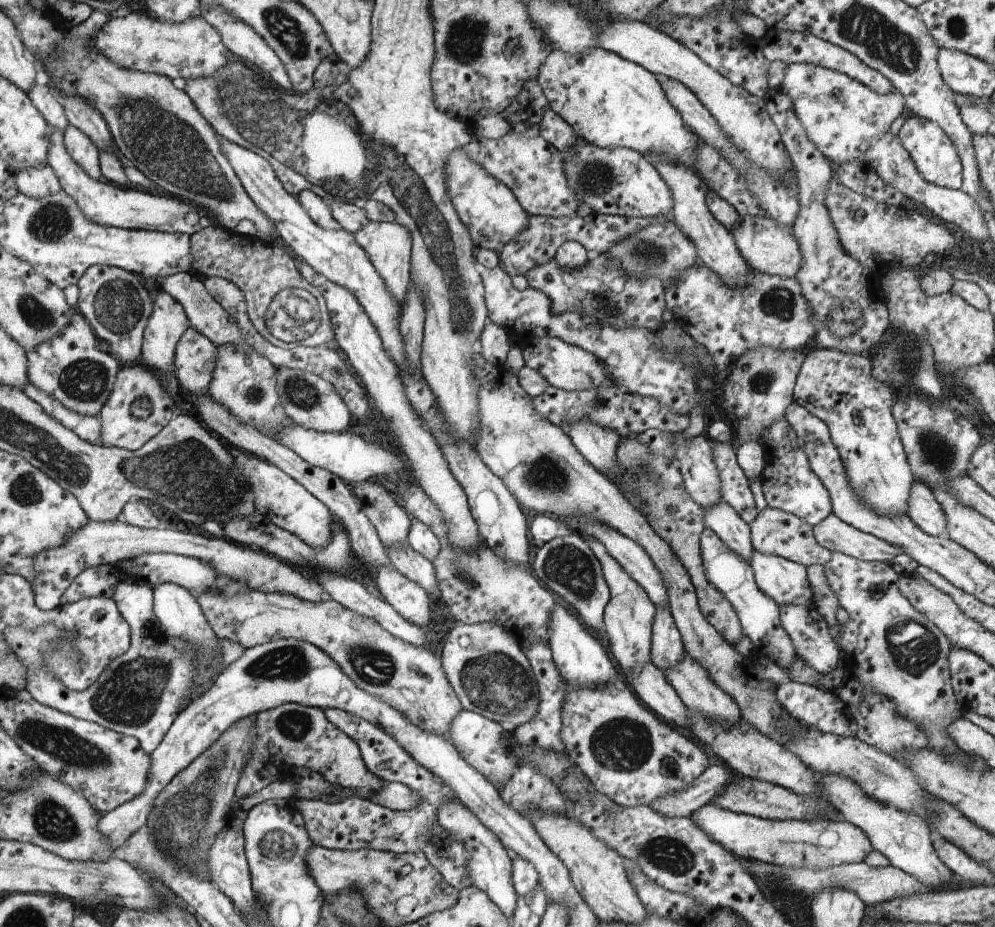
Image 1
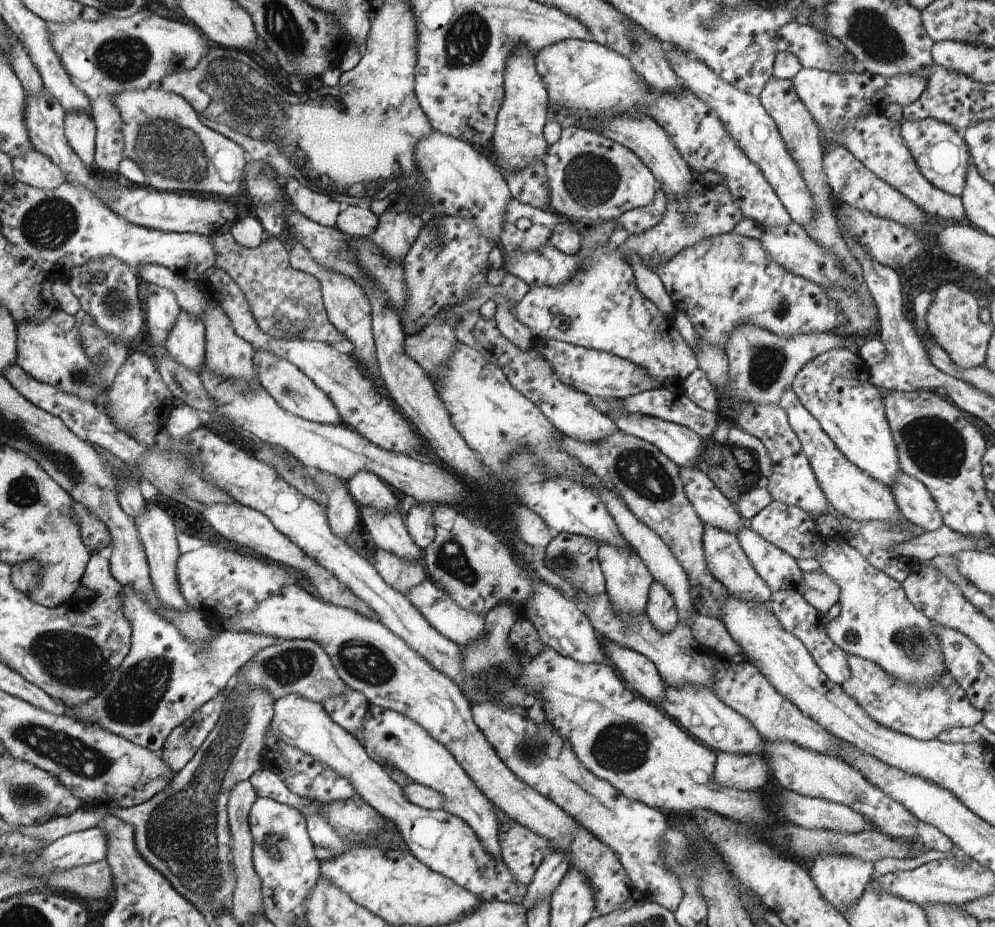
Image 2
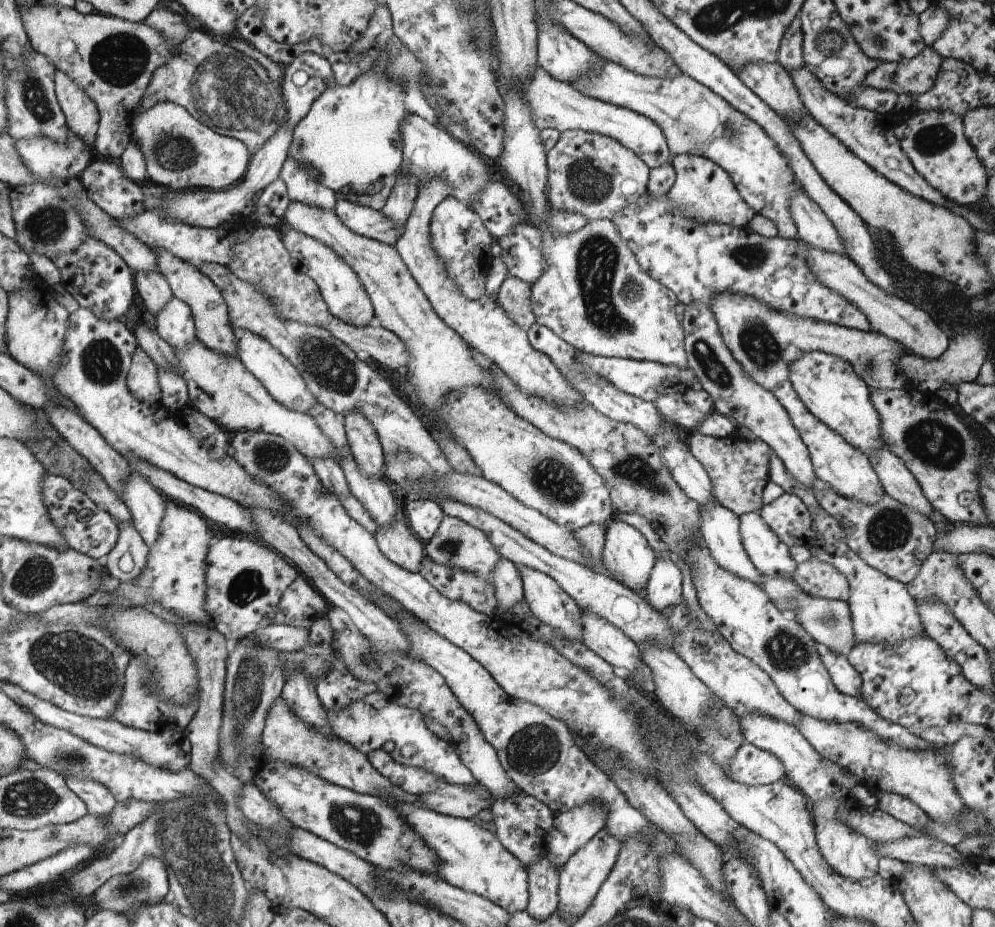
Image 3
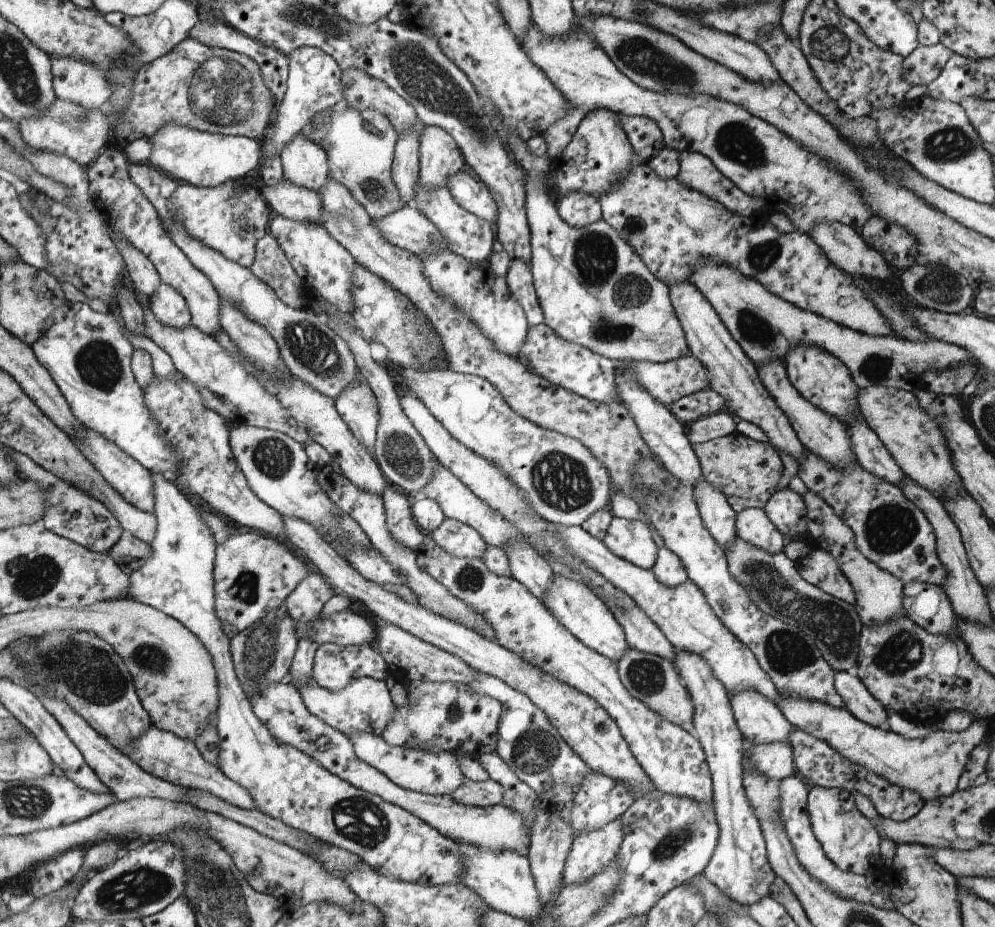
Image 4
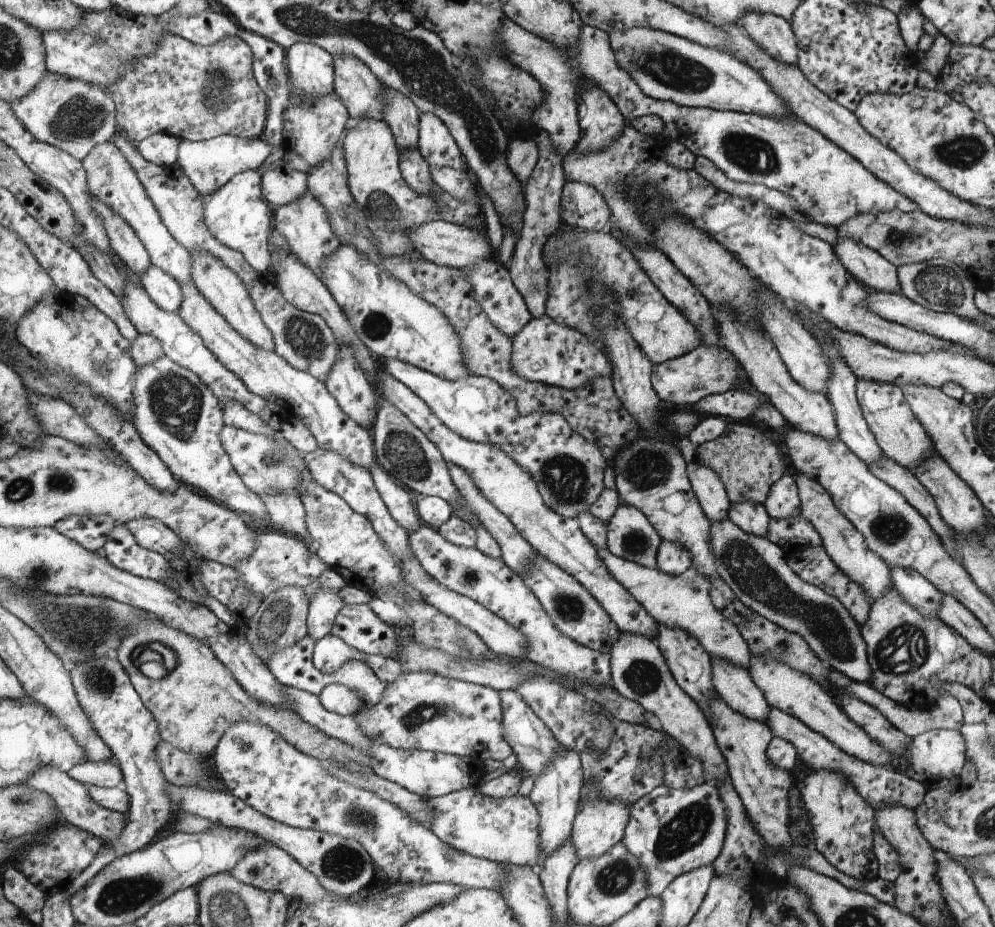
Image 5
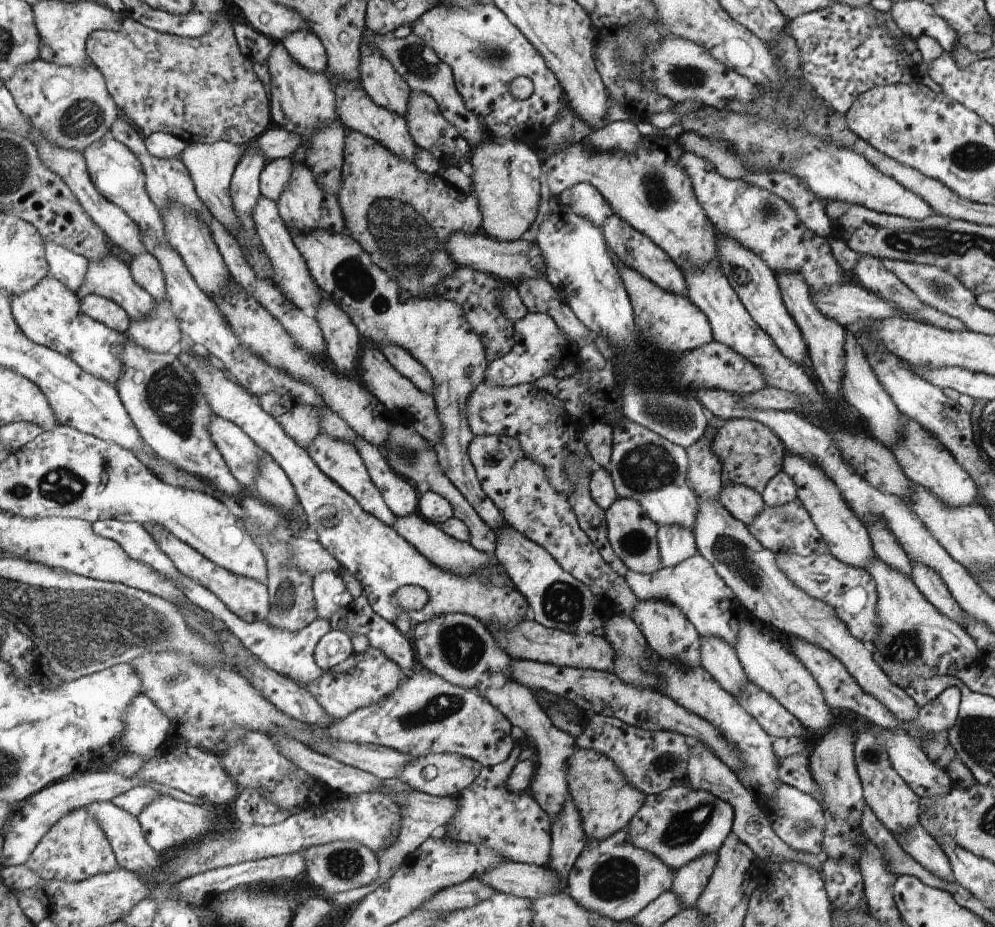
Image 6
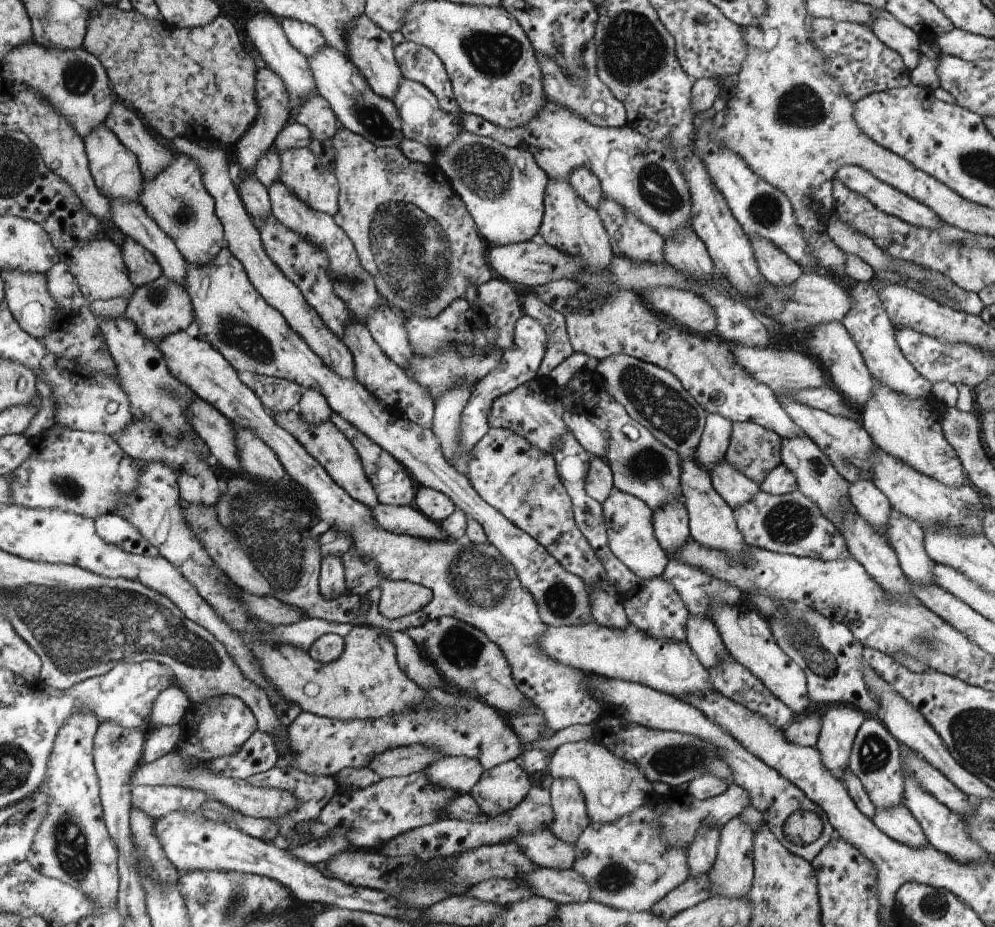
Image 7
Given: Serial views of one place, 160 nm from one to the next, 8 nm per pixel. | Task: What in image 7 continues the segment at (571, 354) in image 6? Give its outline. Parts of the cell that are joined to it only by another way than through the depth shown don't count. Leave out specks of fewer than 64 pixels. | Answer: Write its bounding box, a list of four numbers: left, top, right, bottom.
[461,314,548,454]

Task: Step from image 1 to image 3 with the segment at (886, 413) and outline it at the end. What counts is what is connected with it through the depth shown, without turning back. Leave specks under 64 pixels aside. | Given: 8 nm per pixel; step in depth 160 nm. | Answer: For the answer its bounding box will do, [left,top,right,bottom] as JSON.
[789,351,885,458]

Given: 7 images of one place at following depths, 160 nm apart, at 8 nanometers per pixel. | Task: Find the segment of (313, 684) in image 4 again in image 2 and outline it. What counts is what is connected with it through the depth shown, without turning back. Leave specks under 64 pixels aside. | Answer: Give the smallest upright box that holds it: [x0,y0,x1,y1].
[357,704,500,859]

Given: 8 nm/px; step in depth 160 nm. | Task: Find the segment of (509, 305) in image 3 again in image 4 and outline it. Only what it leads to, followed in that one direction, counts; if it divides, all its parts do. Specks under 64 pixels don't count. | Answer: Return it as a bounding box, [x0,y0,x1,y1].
[506,259,544,328]

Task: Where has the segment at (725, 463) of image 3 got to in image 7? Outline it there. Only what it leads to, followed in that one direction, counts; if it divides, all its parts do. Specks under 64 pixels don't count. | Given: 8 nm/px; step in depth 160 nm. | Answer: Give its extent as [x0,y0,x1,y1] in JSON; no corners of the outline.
[725,421,782,485]

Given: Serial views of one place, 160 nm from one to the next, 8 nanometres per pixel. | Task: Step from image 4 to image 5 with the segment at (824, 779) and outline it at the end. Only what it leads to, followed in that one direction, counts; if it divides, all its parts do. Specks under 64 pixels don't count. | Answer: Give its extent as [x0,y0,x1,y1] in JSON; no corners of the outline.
[766,707,928,810]

